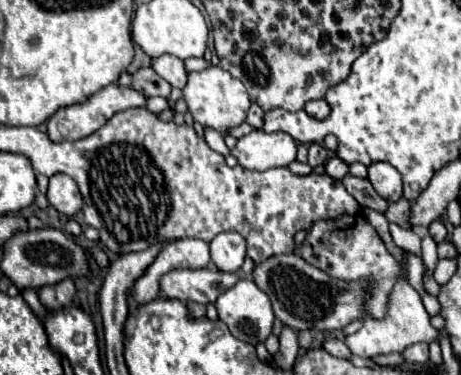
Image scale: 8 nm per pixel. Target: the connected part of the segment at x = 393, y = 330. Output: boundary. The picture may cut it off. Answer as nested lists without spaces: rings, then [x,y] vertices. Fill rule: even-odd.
[[[399,279],[391,297],[389,297],[389,311],[385,319],[365,319],[363,327],[345,337],[345,345],[351,349],[353,355],[359,357],[375,357],[375,355],[387,355],[387,353],[399,353],[405,347],[413,345],[413,343],[431,343],[431,341],[439,341],[439,331],[435,327],[431,327],[429,323],[429,313],[425,311],[419,293],[405,281]]]

